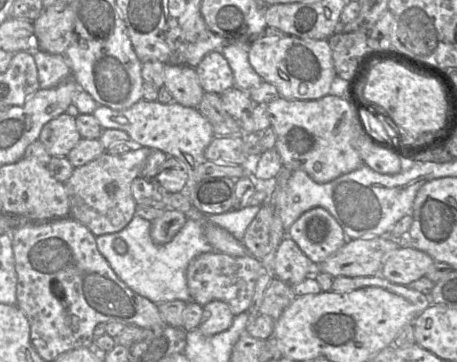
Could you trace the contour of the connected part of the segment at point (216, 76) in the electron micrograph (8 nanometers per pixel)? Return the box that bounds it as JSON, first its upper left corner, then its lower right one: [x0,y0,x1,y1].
[195,51,235,95]

